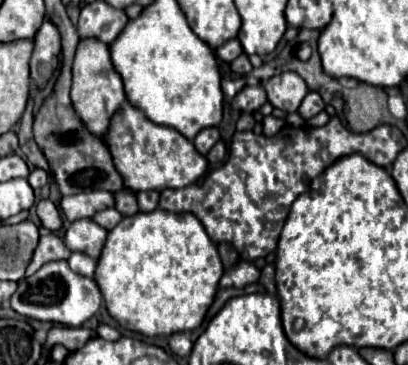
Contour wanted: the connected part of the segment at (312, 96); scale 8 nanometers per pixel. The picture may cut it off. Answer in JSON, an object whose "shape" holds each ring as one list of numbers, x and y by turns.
{"shape":[[308,92,306,98,302,100,300,108,298,108,298,114,304,118,304,120,310,120,312,116,316,116,318,112,322,112,326,108,326,102,322,100,322,96,318,92]]}

